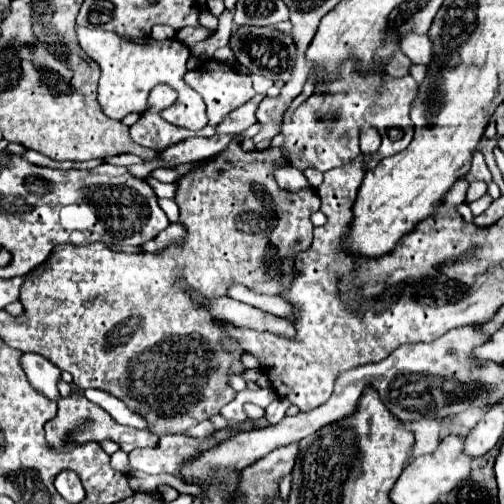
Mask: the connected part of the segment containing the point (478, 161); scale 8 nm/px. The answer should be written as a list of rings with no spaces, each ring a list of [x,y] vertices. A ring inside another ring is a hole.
[[[476,150],[474,152],[474,158],[472,158],[472,166],[470,166],[470,170],[468,170],[468,174],[464,174],[464,180],[466,182],[476,182],[476,180],[480,180],[480,182],[486,182],[486,184],[490,184],[492,182],[492,174],[490,174],[490,170],[488,170],[488,166],[486,166],[486,162],[484,162],[484,156]]]

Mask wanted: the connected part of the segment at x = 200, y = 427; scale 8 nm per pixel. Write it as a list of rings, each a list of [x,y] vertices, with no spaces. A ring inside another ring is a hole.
[[[204,420],[204,422],[200,422],[200,424],[196,424],[196,426],[192,426],[192,430],[188,430],[188,436],[198,436],[198,438],[206,438],[210,432],[214,430],[214,426],[212,426],[212,422],[210,420]]]

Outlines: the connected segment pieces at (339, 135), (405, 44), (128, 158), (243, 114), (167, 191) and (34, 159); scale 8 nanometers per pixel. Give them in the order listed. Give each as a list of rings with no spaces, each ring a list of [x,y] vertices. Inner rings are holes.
[[[344,62],[340,78],[334,80],[332,84],[324,88],[316,88],[314,94],[302,102],[296,112],[292,114],[292,122],[282,128],[282,134],[286,136],[282,150],[296,166],[298,170],[304,170],[308,166],[326,172],[330,168],[340,168],[356,160],[358,156],[358,134],[360,134],[360,124],[372,122],[380,136],[382,136],[382,146],[376,154],[370,154],[370,158],[364,160],[366,170],[374,168],[374,162],[382,160],[384,156],[396,154],[400,146],[408,146],[412,140],[412,126],[410,126],[410,108],[414,98],[418,96],[418,84],[414,82],[412,76],[408,78],[392,78],[392,76],[378,76],[372,72],[358,72],[354,62]],[[322,112],[332,112],[338,114],[338,120],[332,126],[324,126],[318,122],[318,116]],[[386,124],[400,126],[404,130],[404,136],[400,140],[390,140],[386,136]]]
[[[408,34],[402,40],[402,52],[414,62],[414,64],[428,64],[434,60],[434,48],[432,40],[428,36]]]
[[[120,154],[120,156],[112,156],[112,158],[106,158],[106,162],[110,164],[118,164],[118,166],[128,166],[128,164],[140,164],[144,160],[134,156],[134,154]]]
[[[257,94],[242,106],[233,110],[232,114],[228,114],[228,118],[224,118],[224,122],[217,126],[216,133],[230,134],[230,136],[242,134],[244,130],[250,128],[254,122],[257,122],[255,113],[262,98],[265,97],[265,94]]]
[[[148,176],[148,178],[144,178],[144,180],[152,186],[152,190],[156,192],[156,196],[158,196],[158,198],[174,198],[176,184],[162,184],[162,182],[154,180],[152,176]]]
[[[26,150],[24,152],[24,158],[36,166],[46,166],[46,168],[74,168],[74,162],[56,162],[36,150]]]

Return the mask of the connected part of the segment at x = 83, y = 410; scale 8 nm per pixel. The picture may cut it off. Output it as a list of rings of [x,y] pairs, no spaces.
[[[72,392],[70,398],[60,398],[56,418],[50,420],[44,428],[46,428],[46,442],[56,452],[70,452],[76,446],[82,446],[88,442],[102,442],[102,440],[116,442],[124,452],[130,452],[134,448],[156,446],[158,442],[158,436],[150,434],[147,429],[130,428],[130,426],[118,424],[106,410],[90,402],[82,392]]]

